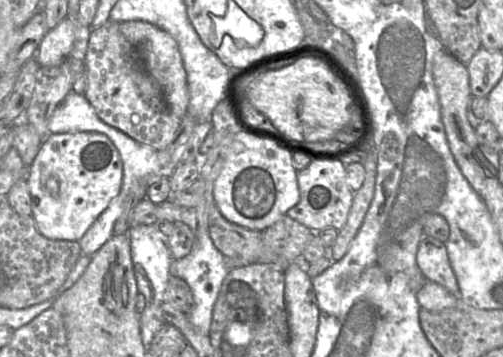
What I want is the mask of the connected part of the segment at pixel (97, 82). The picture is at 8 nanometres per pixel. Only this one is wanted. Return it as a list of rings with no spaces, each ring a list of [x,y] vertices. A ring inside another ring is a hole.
[[[108,20],[91,29],[85,58],[88,84],[84,96],[103,122],[139,143],[163,150],[173,142],[181,119],[170,111],[159,87],[140,68],[136,47],[121,33],[119,23]]]

